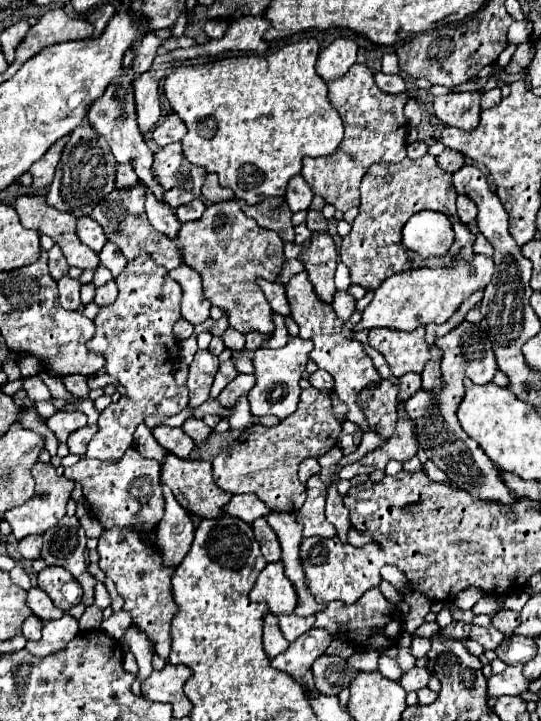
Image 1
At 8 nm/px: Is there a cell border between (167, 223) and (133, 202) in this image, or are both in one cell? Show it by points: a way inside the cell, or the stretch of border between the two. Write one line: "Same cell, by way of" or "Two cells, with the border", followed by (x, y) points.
Two cells, with the border (137, 184), (144, 188), (144, 197), (146, 198), (145, 212), (148, 221), (161, 234), (176, 239)

